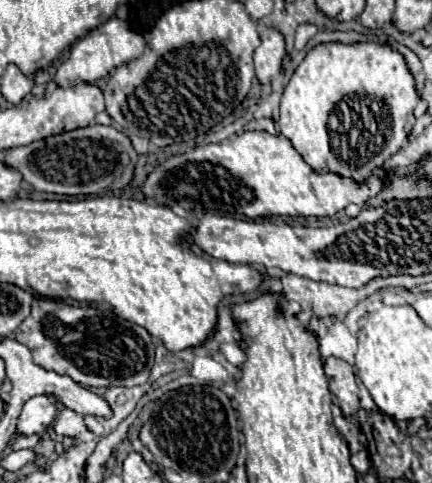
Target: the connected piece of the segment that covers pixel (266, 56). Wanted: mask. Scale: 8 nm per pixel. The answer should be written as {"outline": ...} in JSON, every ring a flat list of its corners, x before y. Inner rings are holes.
{"outline":[[263,28,259,32,261,46,255,50,255,76,259,84,269,84,281,74,281,60,285,56,285,40,275,28]]}

